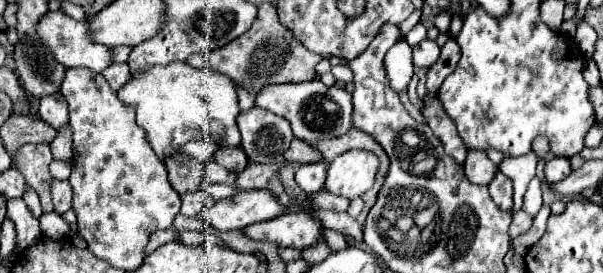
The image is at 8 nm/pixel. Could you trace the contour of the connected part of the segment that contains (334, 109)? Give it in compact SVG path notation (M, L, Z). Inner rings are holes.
M320 79L296 85L264 85L256 95L254 105L258 109L266 109L274 115L284 117L292 125L294 137L306 143L340 137L352 127L352 95L340 87L326 87Z

